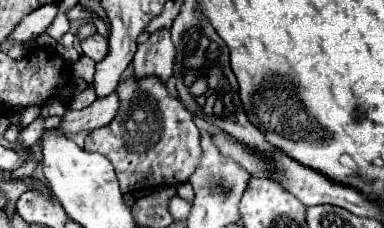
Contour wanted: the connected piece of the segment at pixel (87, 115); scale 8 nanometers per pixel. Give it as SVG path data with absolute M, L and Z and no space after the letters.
M112 92L112 96L104 96L104 100L96 100L90 106L82 108L82 110L68 110L64 114L64 122L60 126L60 130L64 134L74 134L80 130L96 130L102 128L106 124L110 124L116 118L116 112L120 110L120 98L116 92Z

